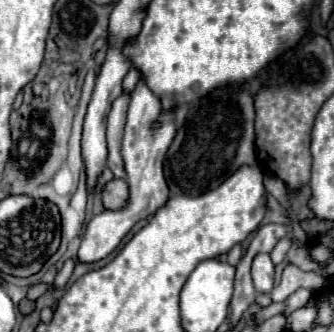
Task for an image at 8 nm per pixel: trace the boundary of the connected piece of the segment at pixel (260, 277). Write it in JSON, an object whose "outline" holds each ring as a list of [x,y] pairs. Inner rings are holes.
{"outline":[[[257,254],[251,266],[251,276],[255,290],[259,294],[269,294],[275,286],[275,266],[269,258],[269,254]]]}

